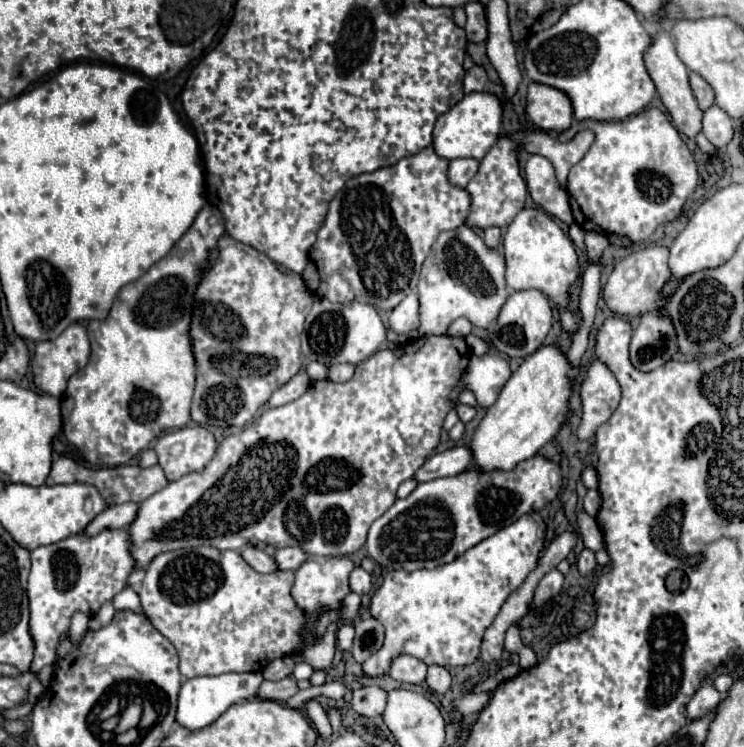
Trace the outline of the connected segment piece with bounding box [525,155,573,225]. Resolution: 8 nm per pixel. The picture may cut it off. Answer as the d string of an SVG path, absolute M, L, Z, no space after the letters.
M531 155L525 165L525 181L527 181L529 193L537 205L541 205L549 215L559 217L567 225L573 223L569 197L559 187L549 159L545 159L541 155Z

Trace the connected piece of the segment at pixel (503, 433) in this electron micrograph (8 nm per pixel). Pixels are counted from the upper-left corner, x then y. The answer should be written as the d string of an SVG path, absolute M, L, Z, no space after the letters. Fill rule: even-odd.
M557 345L541 347L533 355L529 355L505 383L499 399L487 409L485 417L479 421L469 441L469 469L475 469L479 473L511 471L517 463L533 457L545 443L549 443L559 433L573 391L569 383L577 375L579 369L573 369L567 363L567 355L563 355Z

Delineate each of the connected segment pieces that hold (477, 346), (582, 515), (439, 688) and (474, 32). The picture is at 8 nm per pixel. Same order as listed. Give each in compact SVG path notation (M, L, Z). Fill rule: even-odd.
M467 335L467 337L465 337L465 341L467 341L467 345L469 345L469 349L471 349L471 353L473 353L473 355L485 355L485 353L489 351L487 341L483 341L483 339L475 337L475 335Z
M577 511L575 515L577 515L577 525L579 525L579 533L581 533L585 547L591 551L603 549L605 547L603 545L603 533L601 533L597 521L591 515L587 515L585 511Z
M429 665L425 681L427 681L429 689L433 689L435 693L445 693L451 687L451 675L441 665Z
M479 1L467 3L465 5L465 13L467 13L467 25L465 25L467 41L471 41L471 43L483 43L487 39L485 7Z

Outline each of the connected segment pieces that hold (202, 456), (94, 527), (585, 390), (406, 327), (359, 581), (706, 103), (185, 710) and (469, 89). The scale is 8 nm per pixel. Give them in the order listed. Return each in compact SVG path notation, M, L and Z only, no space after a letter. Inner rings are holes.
M203 425L169 431L155 443L159 465L169 481L183 477L187 471L201 471L213 459L215 449L215 437Z
M121 503L121 505L111 505L107 511L97 515L85 529L87 535L97 535L103 529L121 529L129 527L135 521L139 505L137 503Z
M591 359L583 367L581 383L579 383L583 415L581 425L577 429L577 439L589 439L595 429L605 423L621 399L621 387L613 373L597 359Z
M411 293L391 311L389 329L399 335L405 335L417 331L417 327L419 327L419 299L415 293Z
M355 567L349 575L351 581L351 591L357 595L365 595L371 591L371 575L363 567Z
M689 73L689 85L691 85L691 89L693 89L693 95L695 95L695 99L697 99L699 109L701 109L701 111L709 109L709 107L713 105L713 101L715 101L715 95L713 95L711 85L709 85L701 75L697 75L697 73Z
M261 671L247 673L223 673L215 677L195 677L187 679L179 691L179 705L177 705L177 723L187 729L203 729L215 723L219 715L223 715L231 705L243 703L253 697L264 681Z
M473 67L465 73L465 79L463 79L463 91L465 95L469 93L475 93L475 91L483 91L487 87L487 73L483 67Z

